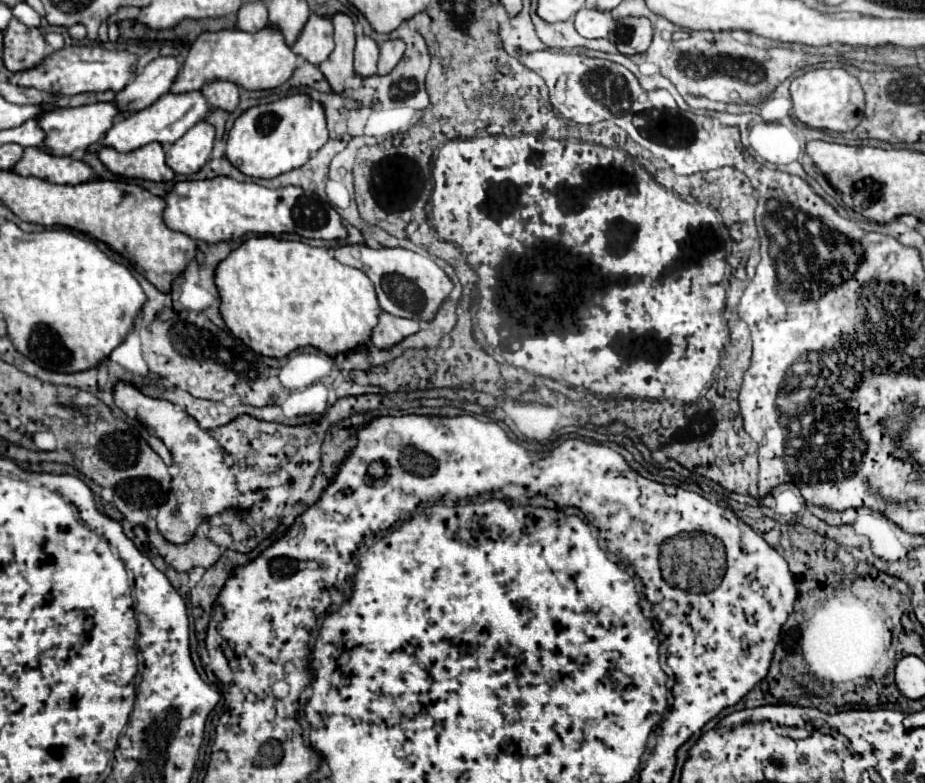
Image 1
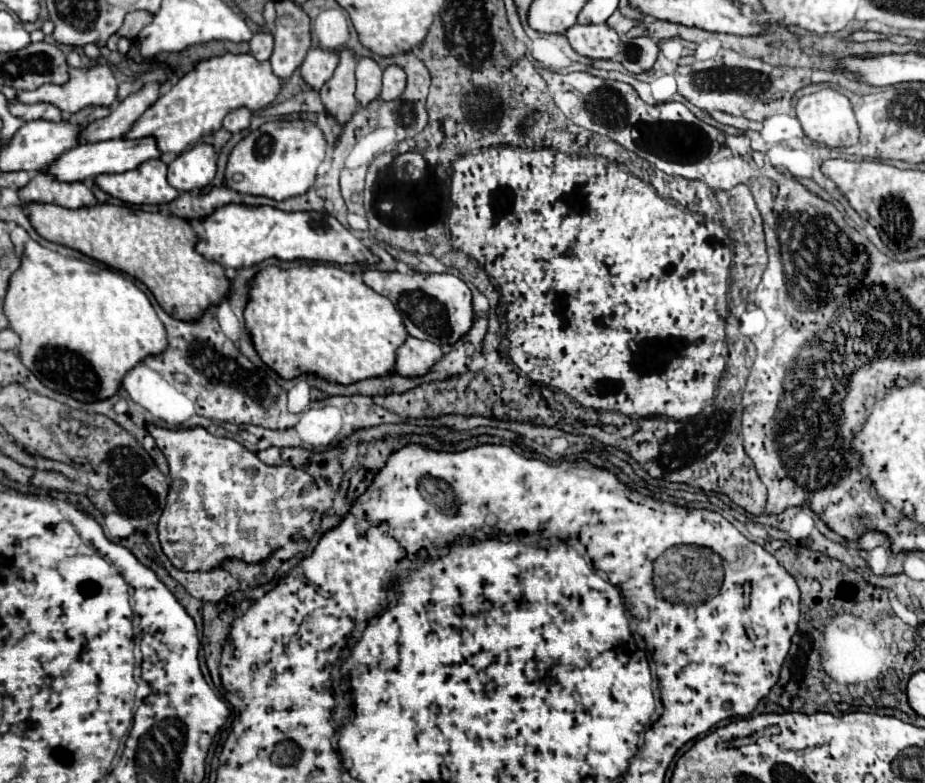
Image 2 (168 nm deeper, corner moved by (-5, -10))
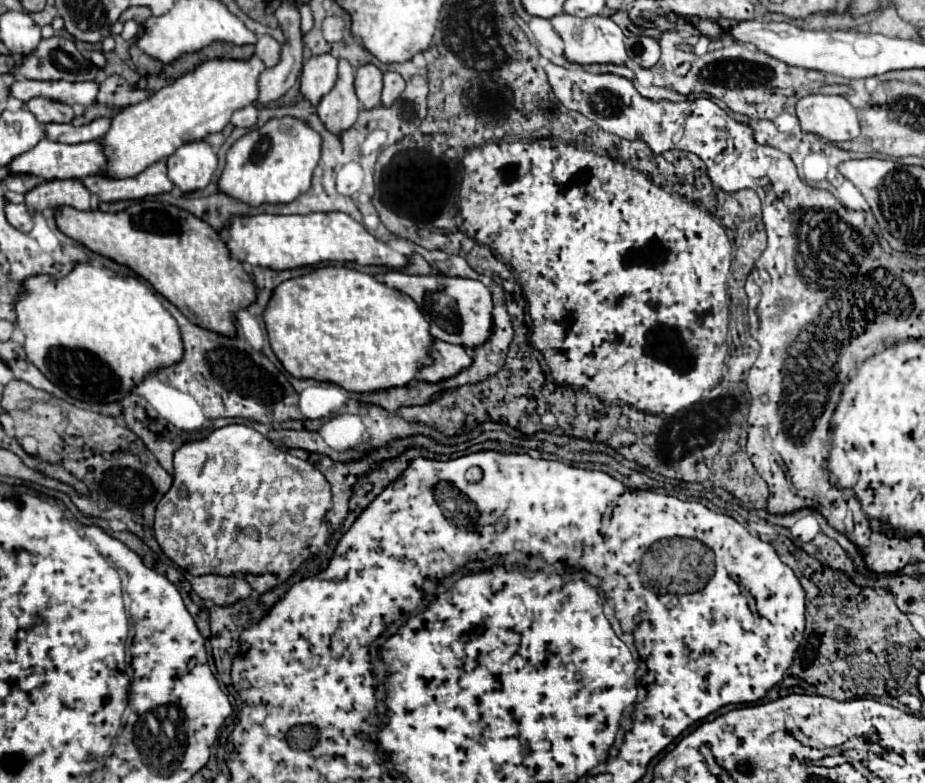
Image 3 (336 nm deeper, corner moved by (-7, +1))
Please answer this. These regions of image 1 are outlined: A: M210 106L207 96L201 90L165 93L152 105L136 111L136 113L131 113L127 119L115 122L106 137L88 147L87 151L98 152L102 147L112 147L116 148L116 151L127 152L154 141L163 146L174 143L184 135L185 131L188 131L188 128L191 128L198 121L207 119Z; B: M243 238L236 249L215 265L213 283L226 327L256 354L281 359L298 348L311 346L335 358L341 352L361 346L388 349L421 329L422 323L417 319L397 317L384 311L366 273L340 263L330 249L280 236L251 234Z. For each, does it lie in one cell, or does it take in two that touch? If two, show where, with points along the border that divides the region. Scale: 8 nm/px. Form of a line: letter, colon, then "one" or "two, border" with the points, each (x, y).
A: one
B: two, border (383, 310), (377, 316), (377, 322), (369, 334), (368, 342), (370, 344)

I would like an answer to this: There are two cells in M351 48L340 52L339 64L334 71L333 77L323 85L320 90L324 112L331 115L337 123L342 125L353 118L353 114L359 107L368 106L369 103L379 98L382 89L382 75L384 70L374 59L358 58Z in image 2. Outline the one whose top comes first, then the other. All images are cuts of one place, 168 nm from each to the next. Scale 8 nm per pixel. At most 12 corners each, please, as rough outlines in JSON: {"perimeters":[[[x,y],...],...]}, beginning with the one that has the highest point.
{"perimeters":[[[340,52],[320,90],[324,112],[337,125],[359,108],[354,96],[358,56]],[[358,58],[355,100],[359,107],[379,98],[384,70]]]}

